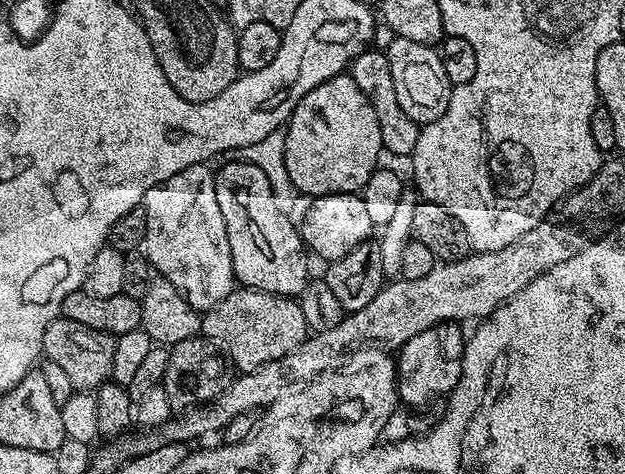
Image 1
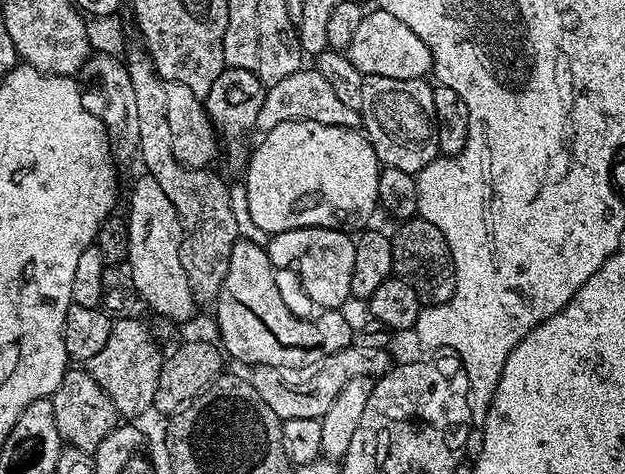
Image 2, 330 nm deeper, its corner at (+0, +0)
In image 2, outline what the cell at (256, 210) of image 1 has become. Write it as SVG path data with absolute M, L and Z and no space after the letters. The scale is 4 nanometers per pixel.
M237 239L234 250L230 250L230 266L226 266L226 278L222 278L220 293L214 301L216 324L220 327L220 340L223 351L234 359L241 360L247 366L286 366L287 368L305 368L317 364L338 350L351 348L354 344L354 324L351 324L340 310L324 310L317 320L299 320L288 309L284 296L280 293L280 284L276 281L277 269L273 268L268 257L267 247L252 240Z

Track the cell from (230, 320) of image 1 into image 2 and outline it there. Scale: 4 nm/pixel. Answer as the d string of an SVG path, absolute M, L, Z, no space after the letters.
M353 346L338 350L338 354L330 354L317 364L305 368L287 368L286 366L255 365L251 369L250 383L258 390L258 398L274 410L281 422L294 418L310 418L319 420L330 410L330 402L338 398L338 390L346 386L346 382L354 382L354 378L371 376L379 378L393 367L394 360L388 357L388 348L371 348L370 346Z

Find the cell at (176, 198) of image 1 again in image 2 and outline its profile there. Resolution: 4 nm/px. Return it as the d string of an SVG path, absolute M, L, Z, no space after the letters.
M147 174L132 184L132 194L128 198L128 259L126 267L134 278L137 297L144 300L160 316L168 320L188 320L198 311L186 270L182 270L180 239L182 226L174 202L166 198L162 186Z

